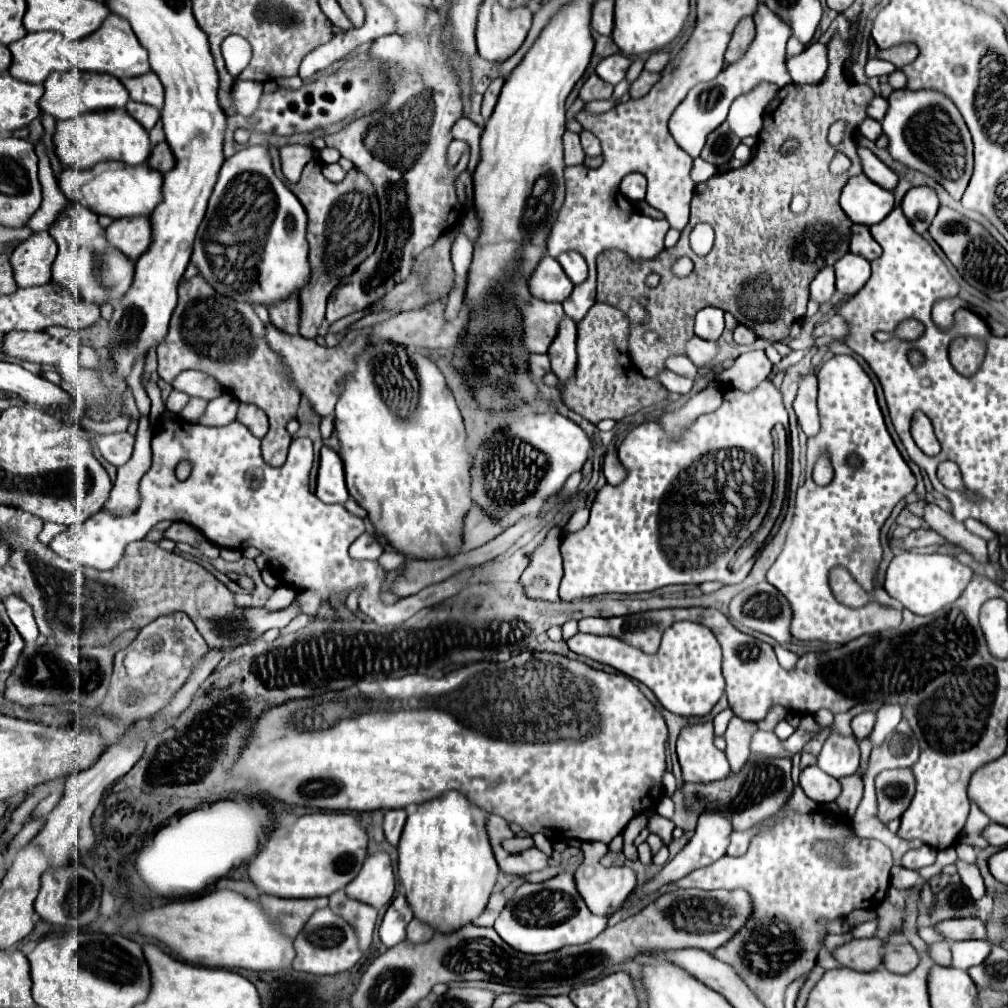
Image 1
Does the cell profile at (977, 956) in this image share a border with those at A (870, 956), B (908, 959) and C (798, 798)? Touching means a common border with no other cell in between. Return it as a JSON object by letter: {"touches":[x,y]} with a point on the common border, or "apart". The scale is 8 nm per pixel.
{"A":"apart","B":"apart","C":"apart"}

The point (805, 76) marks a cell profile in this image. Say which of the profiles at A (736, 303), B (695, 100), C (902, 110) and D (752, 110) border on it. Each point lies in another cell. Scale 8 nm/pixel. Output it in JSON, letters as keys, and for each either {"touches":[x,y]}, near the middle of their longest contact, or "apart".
{"A":{"touches":[824,73]},"B":{"touches":[787,70]},"C":"apart","D":"apart"}

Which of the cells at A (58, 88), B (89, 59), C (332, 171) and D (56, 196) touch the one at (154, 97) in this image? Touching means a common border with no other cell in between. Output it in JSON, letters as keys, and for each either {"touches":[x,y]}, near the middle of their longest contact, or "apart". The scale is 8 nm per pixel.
{"A":{"touches":[125,88]},"B":{"touches":[136,75]},"C":"apart","D":"apart"}

